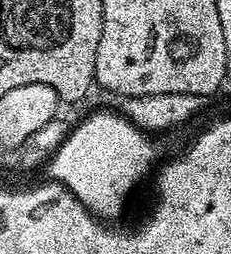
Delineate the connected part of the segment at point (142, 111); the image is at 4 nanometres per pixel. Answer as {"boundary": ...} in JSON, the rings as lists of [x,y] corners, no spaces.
{"boundary":[[[94,82],[88,85],[88,90],[84,91],[84,95],[80,99],[67,104],[65,108],[67,109],[67,117],[58,117],[52,120],[49,118],[42,123],[39,130],[34,131],[32,135],[28,135],[18,153],[23,163],[21,166],[25,170],[32,171],[39,168],[40,163],[49,162],[66,136],[72,131],[74,124],[78,123],[80,118],[98,108],[107,109],[125,117],[137,128],[147,133],[157,133],[180,126],[192,116],[201,114],[204,109],[201,105],[203,104],[199,98],[191,98],[187,93],[128,96],[103,89],[98,82]]]}

